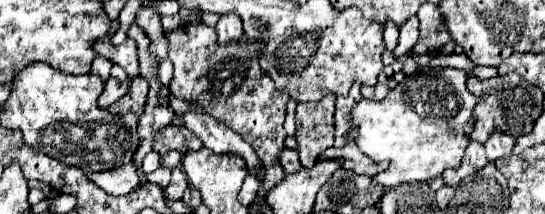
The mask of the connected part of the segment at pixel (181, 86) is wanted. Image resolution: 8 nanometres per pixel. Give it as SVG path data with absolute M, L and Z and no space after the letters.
M187 23L175 31L167 33L169 39L169 61L175 71L169 83L169 89L175 97L197 103L205 113L225 123L229 129L239 133L247 141L261 163L265 165L265 183L259 189L263 197L271 187L283 179L283 167L279 165L279 153L287 137L283 129L285 105L289 97L279 93L273 81L259 67L261 45L241 37L229 47L221 47L215 41L215 29L203 23Z

